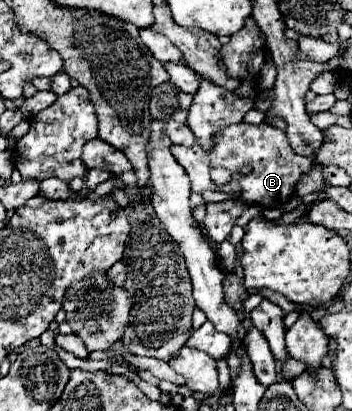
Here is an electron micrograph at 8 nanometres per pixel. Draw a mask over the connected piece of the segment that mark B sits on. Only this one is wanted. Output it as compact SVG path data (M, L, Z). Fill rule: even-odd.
M244 122L232 124L224 130L220 130L220 134L216 134L216 138L212 138L212 140L214 140L212 150L204 150L200 144L194 144L192 148L172 146L172 154L178 160L178 164L182 164L184 170L188 172L192 190L196 190L196 192L206 190L240 192L238 200L246 206L282 208L282 204L286 204L294 196L298 180L314 166L312 158L296 154L288 144L286 134L270 124L258 124L258 126L244 124ZM242 166L250 166L252 172L250 174L238 172ZM214 168L232 170L230 182L224 186L214 184L210 178L210 170L214 170Z

